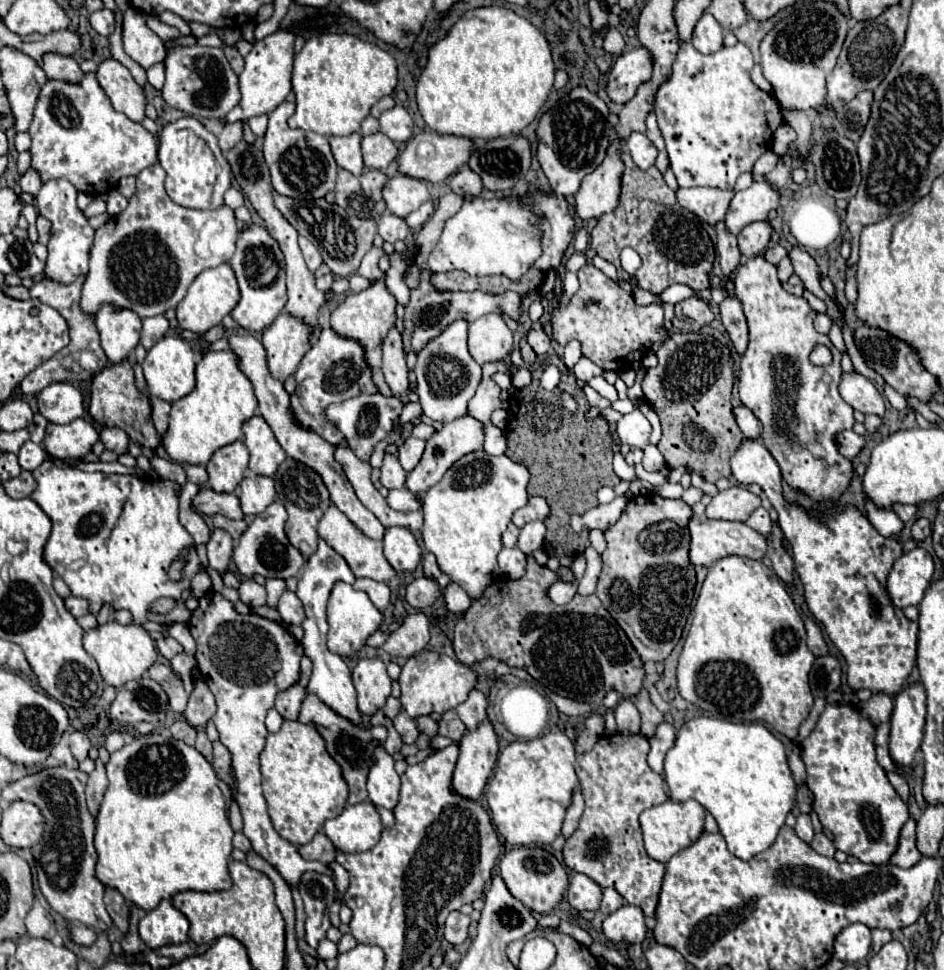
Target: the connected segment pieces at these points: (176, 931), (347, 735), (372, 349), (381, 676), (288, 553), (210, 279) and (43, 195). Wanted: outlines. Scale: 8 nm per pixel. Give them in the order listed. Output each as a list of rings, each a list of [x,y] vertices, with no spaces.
[[[161,900],[155,910],[147,912],[139,920],[139,936],[149,948],[187,942],[187,930],[189,920],[173,906],[171,900]]]
[[[307,692],[303,704],[301,704],[301,712],[299,712],[299,722],[303,724],[313,724],[317,728],[317,732],[325,738],[327,742],[327,752],[335,758],[335,762],[341,766],[343,770],[343,778],[349,784],[349,798],[347,804],[359,804],[367,800],[367,790],[365,790],[365,782],[367,782],[367,768],[369,768],[369,744],[371,740],[377,742],[385,742],[387,738],[387,728],[383,726],[371,726],[369,730],[361,730],[353,724],[349,724],[349,720],[337,716],[329,706],[325,706],[317,696],[313,696],[311,692]]]
[[[377,278],[377,280],[371,280],[369,288],[361,290],[359,294],[349,294],[345,298],[345,302],[339,304],[337,310],[331,314],[331,326],[333,326],[333,330],[337,330],[341,336],[361,340],[361,346],[365,348],[365,358],[369,360],[369,366],[375,370],[373,382],[379,386],[379,392],[385,398],[391,398],[393,392],[391,392],[389,384],[385,382],[385,378],[381,374],[381,342],[383,342],[385,334],[389,332],[389,328],[395,326],[395,320],[397,320],[395,306],[397,306],[397,300],[387,290],[385,278]]]
[[[363,658],[353,668],[353,686],[357,690],[357,706],[363,714],[373,716],[381,710],[391,694],[391,678],[379,658]]]
[[[279,500],[269,504],[269,508],[265,512],[257,514],[253,518],[253,522],[243,532],[243,536],[239,538],[239,542],[233,550],[233,560],[243,576],[251,578],[253,574],[261,574],[265,578],[283,578],[283,580],[287,580],[291,576],[299,576],[299,572],[305,566],[305,560],[303,560],[301,552],[297,552],[297,548],[293,548],[289,544],[285,530],[283,530],[285,520],[287,520],[287,510]]]
[[[221,264],[221,266],[209,268],[205,272],[201,272],[193,280],[193,284],[189,286],[185,298],[177,304],[177,320],[179,320],[179,326],[183,330],[191,330],[191,332],[203,334],[209,328],[221,324],[223,316],[227,316],[235,308],[237,300],[239,300],[239,288],[237,288],[237,280],[233,276],[231,266],[229,264]]]
[[[57,178],[57,180],[49,180],[41,186],[41,190],[37,194],[37,202],[35,202],[39,212],[47,220],[53,222],[53,236],[47,244],[49,256],[47,256],[45,274],[57,282],[63,282],[63,284],[73,282],[79,274],[87,274],[89,250],[93,244],[93,232],[95,232],[77,206],[77,194],[79,194],[77,188],[69,180]]]

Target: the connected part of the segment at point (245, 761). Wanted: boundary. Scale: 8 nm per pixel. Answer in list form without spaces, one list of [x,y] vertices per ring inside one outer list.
[[[209,590],[199,598],[199,608],[191,612],[187,626],[197,642],[197,668],[217,700],[213,722],[219,732],[219,742],[233,756],[233,770],[237,776],[235,798],[243,816],[243,832],[251,840],[253,850],[261,854],[269,864],[273,864],[287,880],[287,884],[295,886],[301,874],[307,870],[335,878],[329,864],[303,860],[293,844],[277,836],[261,792],[259,756],[267,740],[265,716],[273,708],[277,692],[297,684],[303,646],[299,646],[299,642],[277,622],[261,618],[257,614],[239,614],[235,606],[215,590]]]

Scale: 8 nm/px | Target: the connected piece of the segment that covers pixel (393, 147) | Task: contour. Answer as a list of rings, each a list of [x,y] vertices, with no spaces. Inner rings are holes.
[[[381,132],[371,134],[371,136],[363,136],[361,150],[363,150],[365,166],[367,168],[377,168],[377,170],[387,168],[399,156],[397,144]]]

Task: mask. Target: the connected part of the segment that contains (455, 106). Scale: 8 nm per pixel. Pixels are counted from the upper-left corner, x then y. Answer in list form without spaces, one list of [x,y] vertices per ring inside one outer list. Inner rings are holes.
[[[505,6],[467,10],[453,28],[427,52],[427,66],[417,80],[417,106],[427,126],[437,134],[467,138],[497,138],[521,132],[531,124],[553,88],[555,66],[545,36],[523,16]]]

